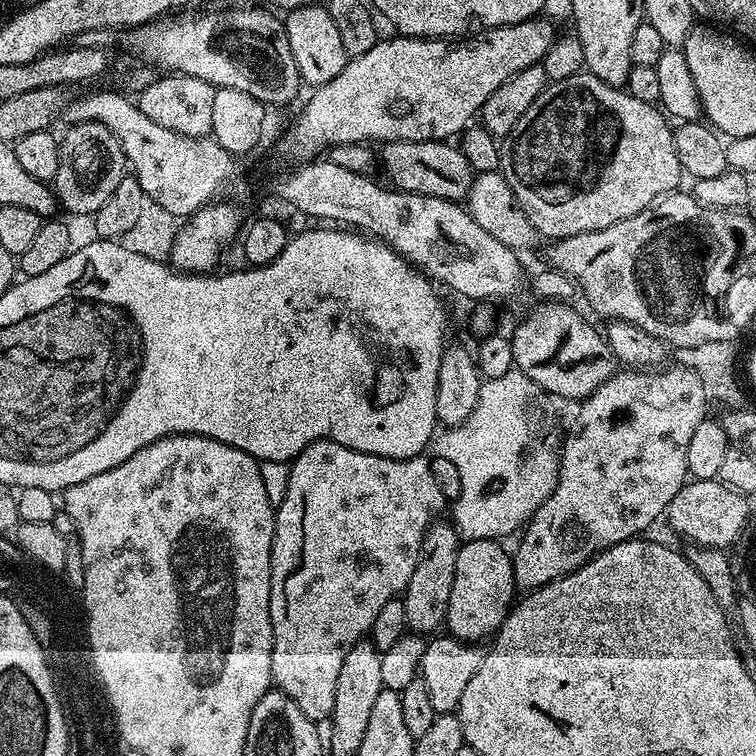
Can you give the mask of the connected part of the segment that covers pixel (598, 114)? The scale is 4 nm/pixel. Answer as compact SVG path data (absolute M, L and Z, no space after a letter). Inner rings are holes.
M585 70L578 73L577 76L551 81L548 87L542 90L542 94L538 94L538 98L534 98L534 102L530 102L530 110L526 110L526 114L522 114L522 118L518 118L518 126L514 126L514 130L510 130L510 134L503 137L499 171L510 184L510 189L516 195L521 210L525 212L526 218L532 223L536 232L541 237L549 236L549 241L552 242L564 240L574 234L606 230L606 226L614 226L614 222L622 222L626 218L646 210L661 196L677 191L681 187L682 169L678 154L675 152L673 131L674 128L669 117L656 104L647 104L640 101L639 98L634 98L623 87L611 88L606 82L602 82L591 72Z

